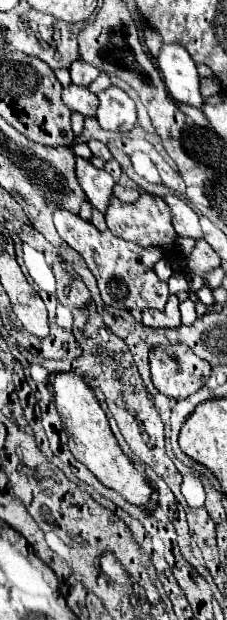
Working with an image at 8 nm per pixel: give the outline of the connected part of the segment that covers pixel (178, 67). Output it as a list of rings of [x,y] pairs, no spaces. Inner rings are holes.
[[[164,44],[158,56],[158,68],[164,76],[170,96],[176,102],[190,104],[194,108],[200,108],[204,104],[196,64],[184,46]]]

